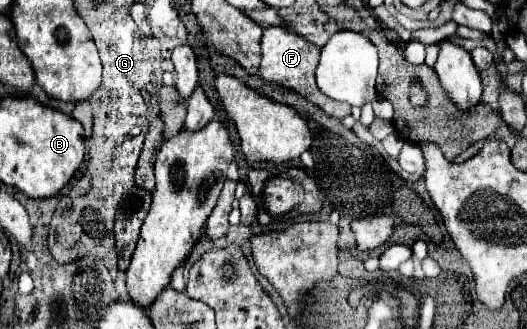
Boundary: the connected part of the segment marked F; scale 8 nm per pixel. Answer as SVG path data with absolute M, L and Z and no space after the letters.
M270 25L264 29L262 35L262 63L260 63L260 77L264 81L270 83L278 83L286 89L292 89L296 93L300 93L302 97L306 97L310 103L318 105L320 109L324 109L328 115L336 117L336 119L344 119L346 115L350 115L350 105L346 103L338 103L334 99L328 99L318 87L316 87L316 67L318 67L318 59L320 59L320 49L312 43L308 43L302 35L296 35L284 27L278 25Z

